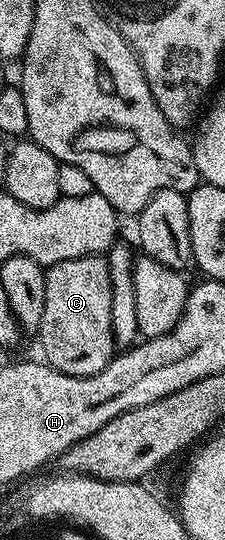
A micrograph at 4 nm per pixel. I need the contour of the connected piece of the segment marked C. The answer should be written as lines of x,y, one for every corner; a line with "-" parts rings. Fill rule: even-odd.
88,255
71,261
59,261
45,273
47,301
43,301
43,321
39,338
45,350
44,362
68,375
94,375
108,365
115,354
111,329
111,277
101,255

